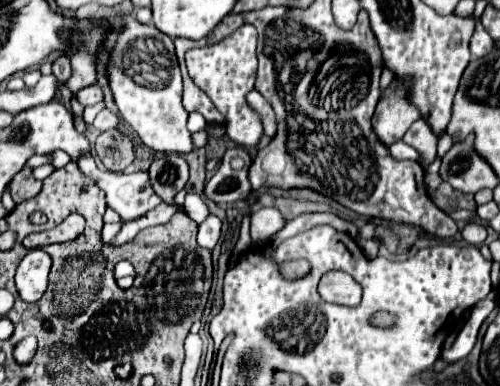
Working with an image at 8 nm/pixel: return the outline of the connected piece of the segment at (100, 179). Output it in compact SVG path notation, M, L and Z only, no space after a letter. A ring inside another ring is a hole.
M91 154L81 156L77 160L77 166L83 170L83 174L89 174L89 178L93 178L103 188L107 194L107 206L113 208L121 220L135 220L161 204L161 198L151 190L153 186L147 172L101 172Z

